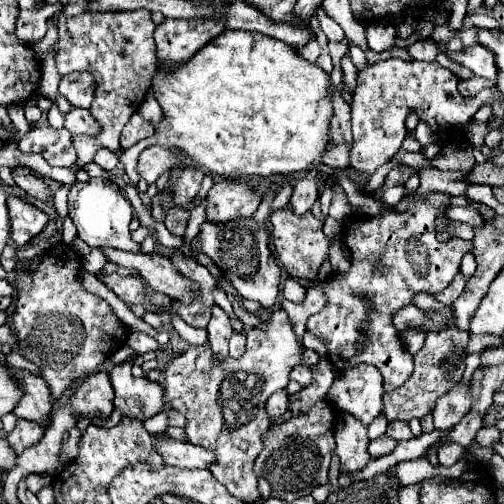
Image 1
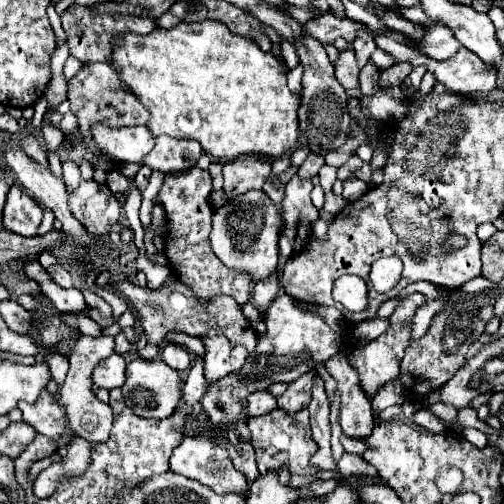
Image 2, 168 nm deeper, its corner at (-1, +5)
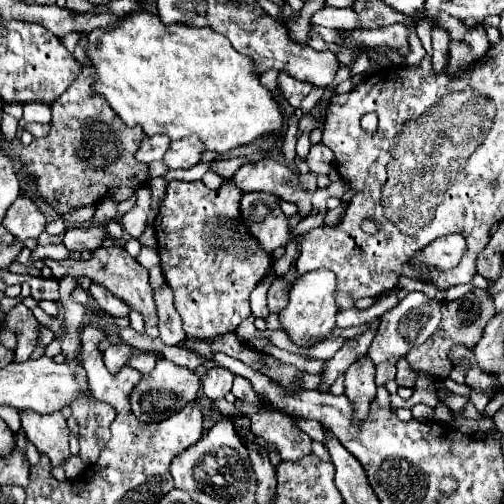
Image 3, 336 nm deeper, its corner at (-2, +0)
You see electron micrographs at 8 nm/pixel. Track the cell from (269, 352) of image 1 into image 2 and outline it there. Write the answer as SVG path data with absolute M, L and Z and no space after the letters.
M278 296L270 308L264 314L264 320L268 324L268 330L264 334L258 334L258 344L254 348L254 352L248 354L248 360L244 364L244 368L236 374L228 374L226 378L220 378L216 382L208 382L206 386L206 394L200 400L202 412L206 414L206 422L202 424L200 432L196 436L204 436L210 438L212 442L216 442L218 446L222 446L224 450L228 450L232 464L236 466L238 472L242 472L248 480L248 484L252 484L260 474L256 470L256 456L254 456L254 448L248 440L240 438L238 448L228 440L226 432L216 434L216 428L226 430L230 424L236 428L238 420L248 422L248 396L258 392L258 390L266 390L268 386L272 386L274 382L294 382L296 378L300 378L302 374L314 370L314 366L318 362L326 362L330 356L334 356L340 350L340 334L332 332L322 318L304 312L300 306L294 304L294 300L290 296Z

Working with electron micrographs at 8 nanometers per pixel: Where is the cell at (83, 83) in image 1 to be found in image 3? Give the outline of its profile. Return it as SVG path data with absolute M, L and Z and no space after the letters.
M85 65L81 75L51 109L51 131L43 139L23 147L19 155L21 193L37 195L59 215L65 215L81 205L99 205L107 199L121 203L149 183L149 165L135 159L145 133L141 127L127 127L121 123L109 103L93 91L93 67Z

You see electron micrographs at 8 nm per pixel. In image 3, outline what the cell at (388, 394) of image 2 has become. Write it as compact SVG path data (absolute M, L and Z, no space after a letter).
M391 363L377 365L377 385L385 385L393 377L395 377L395 365L391 365Z

